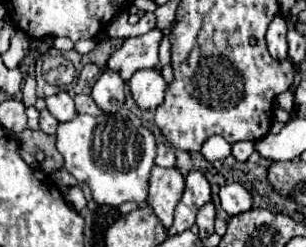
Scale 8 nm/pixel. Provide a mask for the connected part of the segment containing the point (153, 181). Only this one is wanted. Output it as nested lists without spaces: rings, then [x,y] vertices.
[[[153,166],[149,178],[149,198],[147,204],[155,210],[157,218],[169,230],[173,224],[173,212],[183,196],[183,174],[177,168]]]

